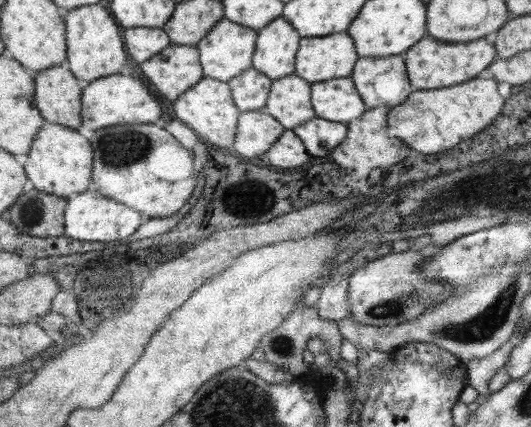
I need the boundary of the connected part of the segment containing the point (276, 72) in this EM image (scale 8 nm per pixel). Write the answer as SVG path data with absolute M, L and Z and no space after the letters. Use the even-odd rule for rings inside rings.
M284 16L259 31L258 54L254 67L273 81L296 73L302 33Z

